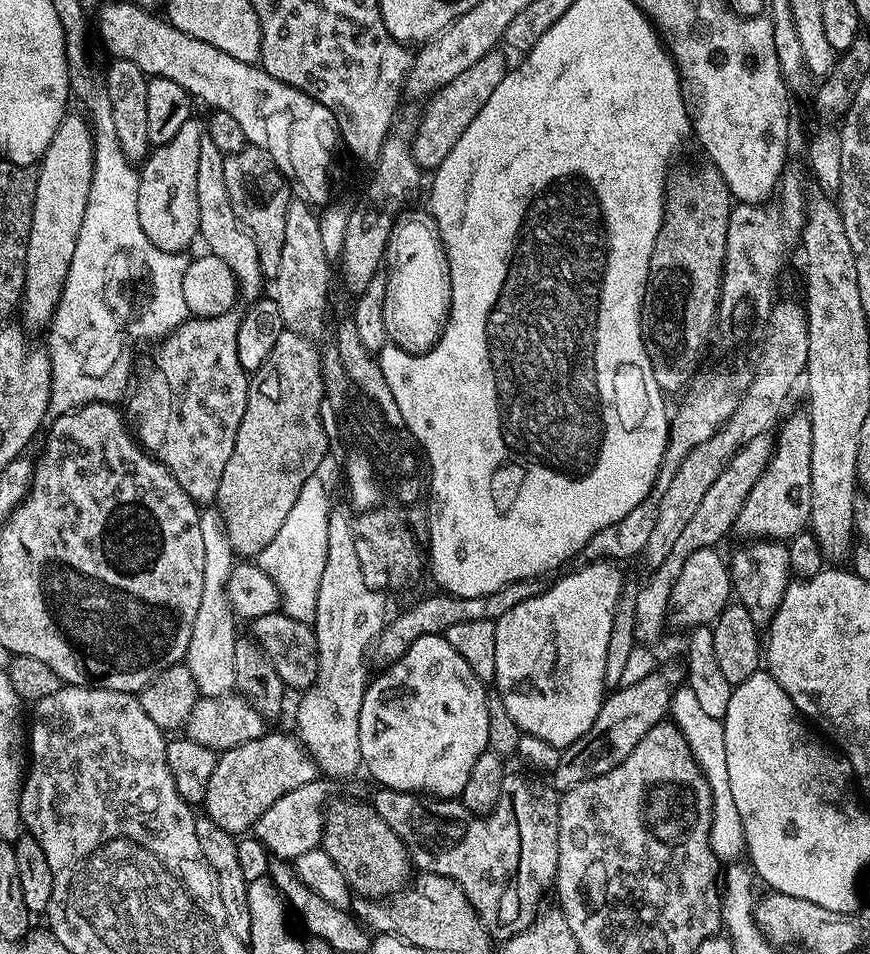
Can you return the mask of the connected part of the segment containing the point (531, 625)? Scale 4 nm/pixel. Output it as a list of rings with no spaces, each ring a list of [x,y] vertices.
[[[599,559],[595,563],[585,565],[584,568],[568,570],[564,577],[553,579],[550,590],[538,594],[534,598],[526,598],[526,602],[518,602],[514,610],[506,610],[502,618],[496,623],[495,635],[495,661],[497,663],[496,676],[494,679],[495,691],[500,693],[502,702],[506,702],[506,711],[510,713],[510,718],[518,725],[521,733],[534,738],[542,738],[542,742],[550,742],[550,746],[561,750],[571,746],[575,740],[582,738],[587,734],[594,724],[595,718],[603,705],[606,697],[604,678],[606,676],[606,646],[610,643],[610,626],[614,626],[614,610],[618,606],[620,591],[625,586],[625,577],[620,577],[620,572],[615,563],[607,559]]]

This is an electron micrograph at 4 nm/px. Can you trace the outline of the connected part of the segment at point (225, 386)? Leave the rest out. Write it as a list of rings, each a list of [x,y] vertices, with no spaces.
[[[233,310],[205,320],[185,320],[182,326],[155,345],[152,369],[140,381],[135,381],[127,397],[126,416],[140,447],[167,466],[178,486],[190,494],[197,506],[208,506],[215,501],[218,482],[222,482],[222,470],[226,470],[226,462],[230,462],[230,454],[234,454],[234,438],[238,438],[238,426],[242,422],[242,414],[246,412],[250,376],[238,362],[236,335],[240,317],[241,313]]]

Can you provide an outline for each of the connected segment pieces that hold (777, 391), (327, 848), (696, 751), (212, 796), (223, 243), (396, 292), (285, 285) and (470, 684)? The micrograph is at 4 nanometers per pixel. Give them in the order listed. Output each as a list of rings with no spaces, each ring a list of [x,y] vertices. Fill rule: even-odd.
[[[782,300],[773,303],[768,327],[762,336],[764,345],[760,348],[760,357],[757,358],[756,364],[754,363],[752,380],[744,389],[744,397],[738,402],[734,414],[730,414],[728,421],[710,439],[702,442],[702,446],[694,446],[694,450],[686,454],[670,486],[666,486],[659,493],[654,531],[650,534],[642,553],[643,559],[648,559],[649,569],[659,566],[670,554],[676,539],[686,527],[686,522],[690,522],[690,518],[698,510],[706,490],[714,486],[718,474],[722,474],[730,458],[734,458],[734,454],[738,454],[738,450],[743,444],[750,442],[750,438],[758,438],[758,434],[773,431],[774,425],[785,411],[784,403],[787,402],[796,379],[805,375],[810,350],[808,320],[804,317],[803,307],[797,301],[795,304],[792,300]]]
[[[335,800],[323,809],[324,852],[330,854],[334,862],[338,862],[338,870],[346,874],[348,884],[357,897],[383,898],[399,892],[409,883],[408,871],[413,871],[414,865],[398,834],[394,834],[394,830],[390,830],[390,826],[382,822],[371,803]]]
[[[687,684],[673,691],[669,713],[673,723],[680,729],[681,736],[687,742],[696,764],[703,770],[704,777],[707,778],[712,790],[712,824],[709,836],[712,852],[717,859],[726,862],[739,859],[746,850],[745,831],[742,830],[742,818],[738,813],[738,806],[734,806],[734,794],[730,787],[723,721],[703,711],[694,691]]]
[[[268,730],[263,736],[242,742],[242,746],[234,746],[217,755],[202,808],[215,824],[222,826],[222,830],[244,834],[254,828],[258,818],[278,798],[317,779],[317,776],[315,761],[295,735]]]
[[[207,134],[202,138],[202,150],[198,150],[198,214],[200,215],[199,239],[211,255],[222,258],[236,275],[236,285],[240,287],[239,299],[245,302],[261,299],[266,283],[262,265],[258,263],[258,246],[250,238],[247,230],[238,222],[234,206],[230,202],[230,190],[226,190],[225,154],[210,142]]]
[[[411,208],[396,217],[384,251],[383,267],[388,281],[384,287],[382,322],[386,322],[386,334],[391,343],[407,352],[419,354],[432,351],[432,340],[437,340],[444,332],[444,325],[448,323],[452,283],[438,222],[431,211]]]
[[[289,199],[286,206],[286,239],[282,242],[282,267],[274,277],[274,299],[284,319],[287,331],[313,334],[324,324],[324,311],[328,308],[328,279],[331,278],[330,261],[322,247],[320,217],[313,205],[299,199]]]
[[[444,634],[438,636],[423,636],[414,642],[394,663],[383,669],[380,677],[369,683],[368,689],[362,698],[362,714],[358,718],[358,742],[360,743],[360,758],[363,767],[368,767],[368,772],[377,780],[377,785],[385,788],[393,788],[399,792],[419,792],[430,796],[442,796],[445,798],[456,798],[463,793],[466,782],[470,779],[470,770],[474,762],[478,762],[478,754],[489,751],[488,735],[490,734],[490,718],[486,714],[486,684],[475,676],[467,665],[466,659],[462,658],[454,650],[454,646],[447,641]]]

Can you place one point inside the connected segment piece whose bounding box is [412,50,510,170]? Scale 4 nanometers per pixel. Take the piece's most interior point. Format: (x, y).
(450, 109)

